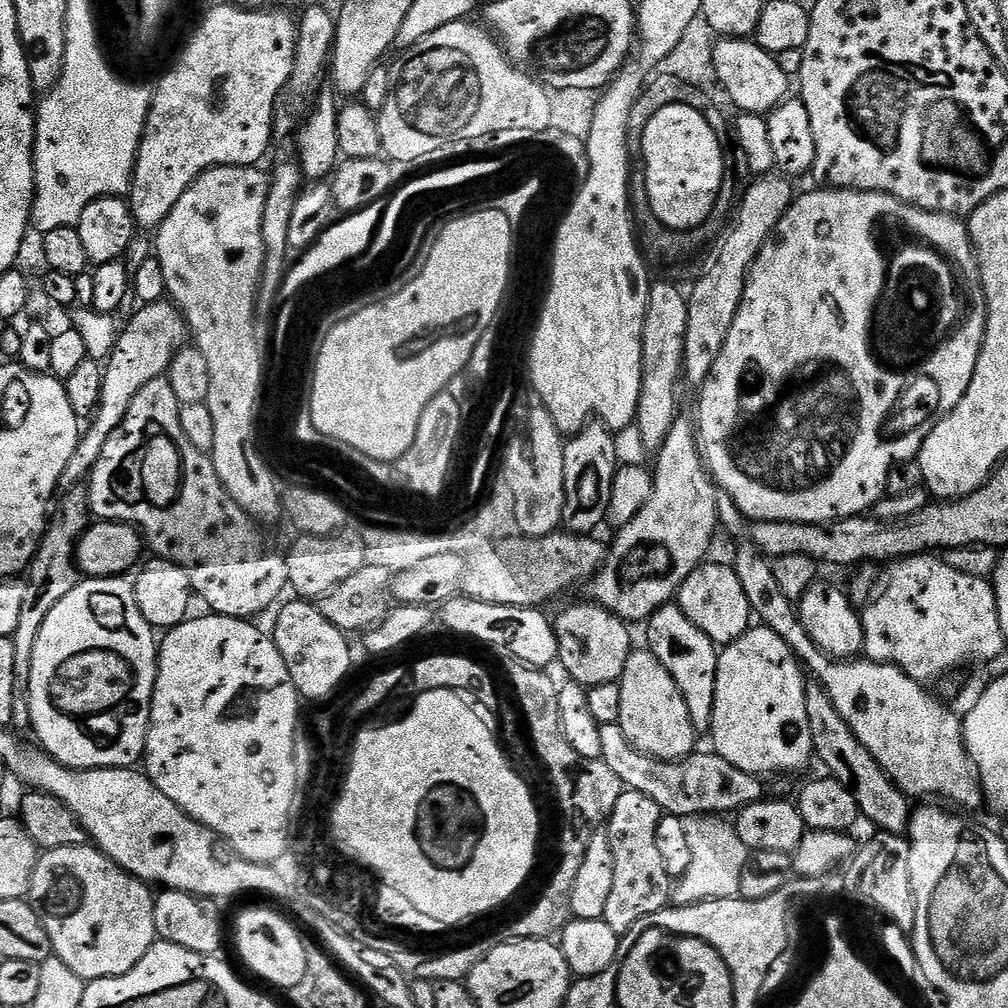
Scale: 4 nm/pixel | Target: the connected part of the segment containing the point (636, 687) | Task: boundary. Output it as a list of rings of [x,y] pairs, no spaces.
[[[634,650],[630,658],[626,658],[626,670],[618,681],[622,690],[622,714],[619,724],[629,742],[640,752],[657,756],[659,760],[681,760],[684,756],[691,756],[697,747],[698,733],[692,724],[690,710],[686,710],[686,702],[674,678],[670,678],[666,666],[662,666],[662,662],[658,662],[658,658],[650,650],[643,651]]]

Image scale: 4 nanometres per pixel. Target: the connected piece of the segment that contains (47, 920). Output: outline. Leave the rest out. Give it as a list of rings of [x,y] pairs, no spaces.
[[[79,844],[47,849],[36,861],[26,899],[38,914],[42,926],[46,926],[55,956],[66,962],[66,966],[85,982],[126,974],[158,940],[154,926],[153,889],[137,876],[131,876],[125,868],[119,868],[95,846]]]

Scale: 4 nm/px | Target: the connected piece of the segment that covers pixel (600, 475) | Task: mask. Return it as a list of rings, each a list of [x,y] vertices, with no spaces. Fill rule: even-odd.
[[[592,422],[577,432],[564,445],[566,458],[566,506],[563,527],[578,536],[595,533],[599,524],[606,521],[606,510],[610,506],[610,490],[614,486],[614,474],[618,467],[618,440],[609,429],[599,422]]]

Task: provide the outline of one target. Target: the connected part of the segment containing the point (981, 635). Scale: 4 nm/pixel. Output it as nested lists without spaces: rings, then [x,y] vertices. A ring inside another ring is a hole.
[[[936,554],[905,556],[904,559],[895,561],[889,568],[892,569],[888,572],[888,581],[885,582],[884,589],[880,592],[880,597],[877,600],[875,597],[862,612],[864,621],[863,655],[867,659],[873,660],[876,664],[892,664],[896,668],[901,668],[910,678],[921,682],[929,682],[928,680],[936,680],[939,676],[944,676],[947,672],[952,672],[955,668],[962,667],[964,663],[973,663],[972,665],[975,665],[977,662],[994,659],[1006,651],[1006,645],[1004,645],[1006,644],[1006,637],[1002,634],[1002,626],[998,626],[998,606],[994,602],[994,590],[985,577],[983,580],[983,575],[954,570],[954,566],[950,566]]]

